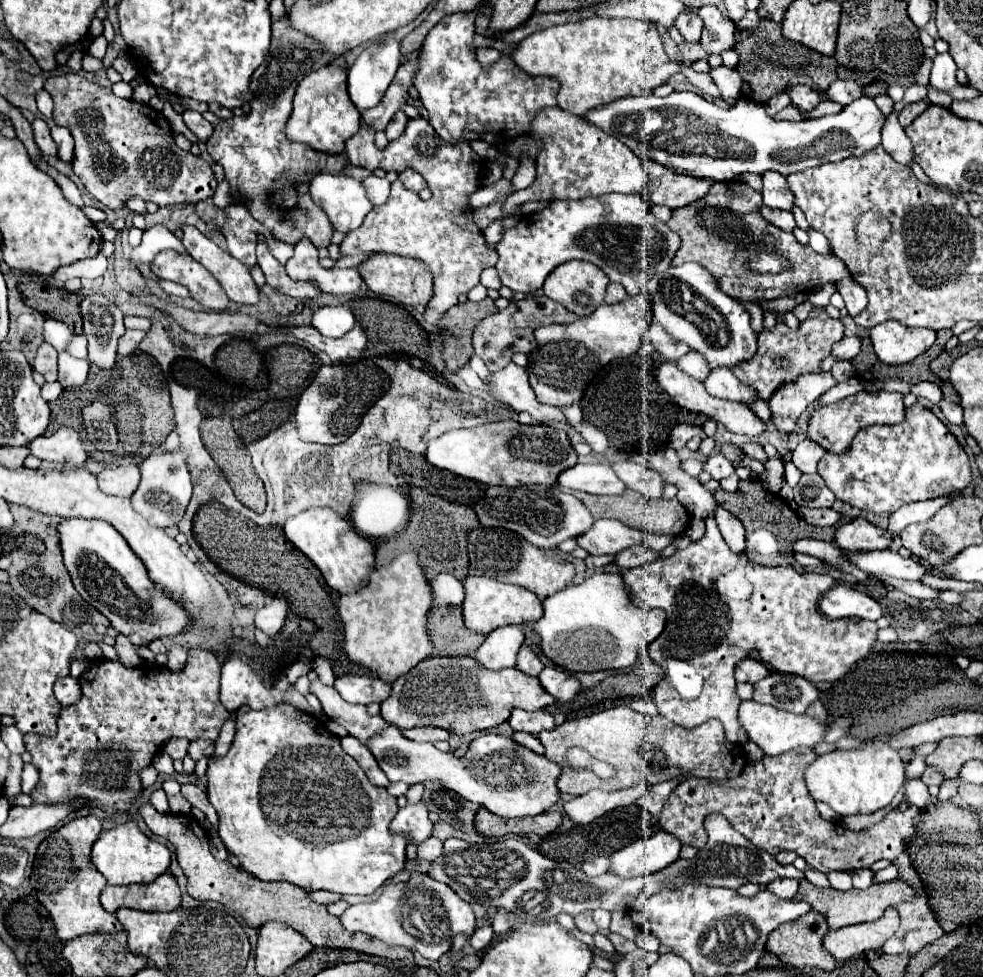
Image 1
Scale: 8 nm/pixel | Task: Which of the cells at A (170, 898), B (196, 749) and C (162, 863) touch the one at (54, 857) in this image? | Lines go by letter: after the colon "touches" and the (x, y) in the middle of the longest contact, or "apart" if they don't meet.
A: touches (101, 903)
B: apart
C: touches (93, 862)

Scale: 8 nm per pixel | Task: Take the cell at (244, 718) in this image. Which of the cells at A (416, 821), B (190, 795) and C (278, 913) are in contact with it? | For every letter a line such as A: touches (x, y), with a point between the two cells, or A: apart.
A: touches (398, 832)
B: touches (214, 809)
C: touches (272, 880)

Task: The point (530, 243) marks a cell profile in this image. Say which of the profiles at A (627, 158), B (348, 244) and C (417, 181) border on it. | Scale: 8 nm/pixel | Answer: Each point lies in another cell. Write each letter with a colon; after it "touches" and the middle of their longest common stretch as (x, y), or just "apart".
A: touches (585, 197)
B: touches (497, 257)
C: apart

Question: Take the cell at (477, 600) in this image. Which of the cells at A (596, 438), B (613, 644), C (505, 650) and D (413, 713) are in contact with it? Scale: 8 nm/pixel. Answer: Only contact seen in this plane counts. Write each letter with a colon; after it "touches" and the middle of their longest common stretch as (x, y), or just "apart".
A: apart
B: touches (541, 617)
C: touches (504, 626)
D: apart

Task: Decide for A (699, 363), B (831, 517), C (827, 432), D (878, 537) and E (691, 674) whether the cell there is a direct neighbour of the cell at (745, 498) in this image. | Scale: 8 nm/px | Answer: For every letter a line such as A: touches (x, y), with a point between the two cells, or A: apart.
A: apart
B: touches (812, 524)
C: apart
D: touches (834, 534)
E: touches (769, 565)

